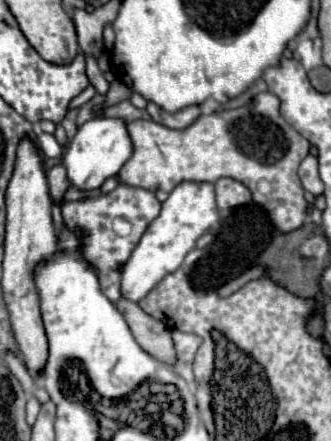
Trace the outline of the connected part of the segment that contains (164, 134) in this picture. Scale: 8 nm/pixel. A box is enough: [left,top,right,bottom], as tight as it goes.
[118,92,310,232]

